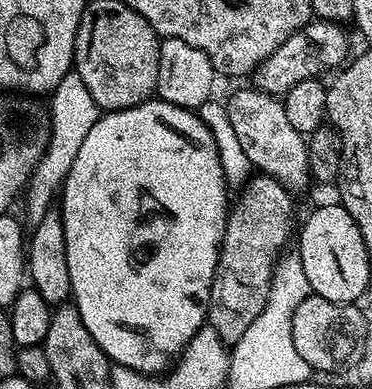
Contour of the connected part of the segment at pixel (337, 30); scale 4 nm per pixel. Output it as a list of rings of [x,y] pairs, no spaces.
[[[324,19],[309,22],[304,30],[294,33],[294,37],[282,41],[282,45],[278,45],[278,49],[274,49],[274,53],[270,53],[270,57],[266,57],[266,61],[262,61],[256,66],[254,86],[268,95],[282,97],[290,89],[294,89],[294,85],[298,85],[298,81],[320,79],[323,71],[333,70],[332,72],[335,72],[349,58],[348,35],[344,30],[345,28],[341,24],[327,23]]]

